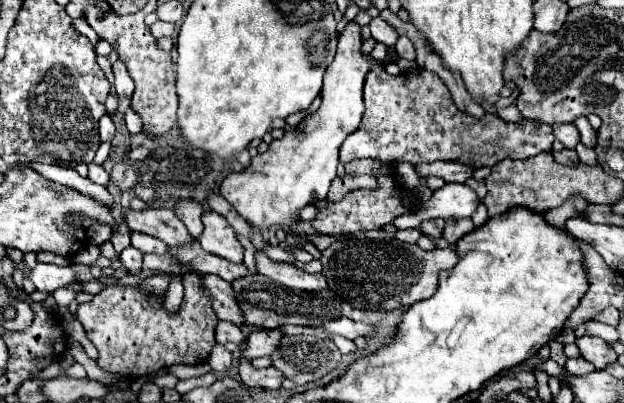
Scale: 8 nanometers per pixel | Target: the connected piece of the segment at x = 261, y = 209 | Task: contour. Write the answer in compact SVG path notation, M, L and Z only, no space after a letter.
M348 23L340 33L336 57L324 75L322 105L318 107L318 111L308 115L298 125L298 131L286 133L282 139L272 141L266 153L252 157L252 165L246 171L228 175L220 185L220 195L230 201L238 215L252 227L250 243L256 247L256 253L264 253L272 261L290 265L296 263L294 255L288 255L288 251L282 247L274 247L264 239L264 235L270 229L290 227L298 223L298 213L302 207L326 199L330 183L336 177L340 145L352 131L356 131L356 125L360 125L360 117L364 113L362 85L370 65L387 64L396 60L394 54L388 54L383 61L372 59L370 55L362 55L360 43L360 27L356 23Z

